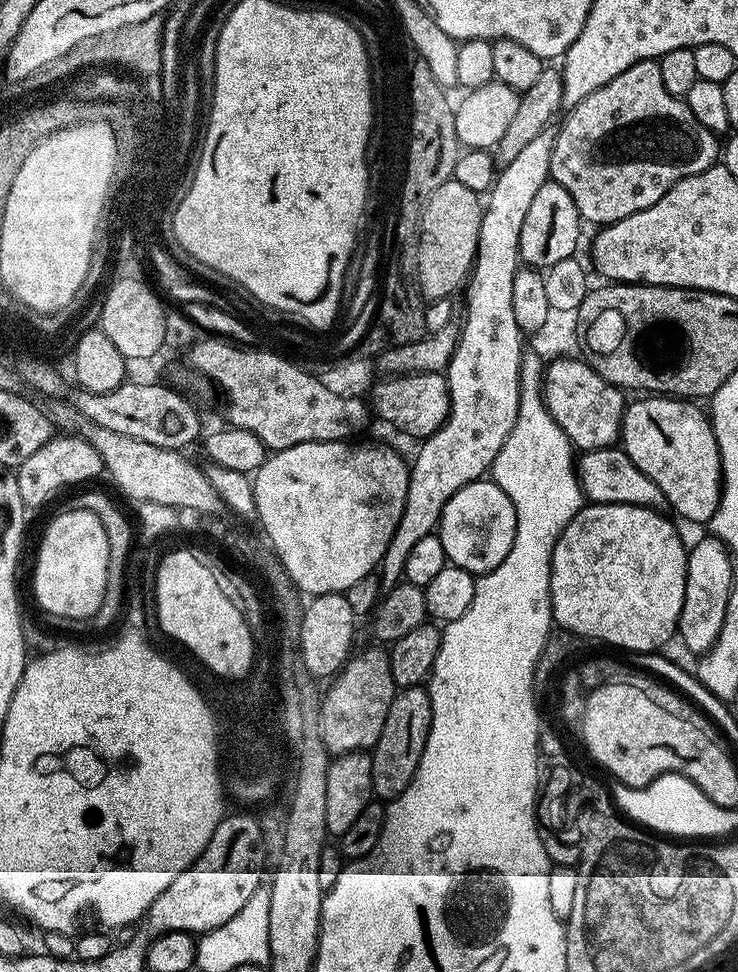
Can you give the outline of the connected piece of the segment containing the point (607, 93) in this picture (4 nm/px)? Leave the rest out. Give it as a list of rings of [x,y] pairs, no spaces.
[[[639,60],[630,70],[618,74],[618,78],[578,102],[567,115],[563,117],[560,132],[555,133],[550,176],[574,198],[581,221],[588,223],[589,220],[595,226],[613,224],[630,214],[638,214],[638,210],[654,206],[654,202],[682,178],[690,178],[690,174],[698,174],[717,163],[722,152],[721,141],[716,141],[719,140],[717,133],[706,130],[706,126],[690,114],[687,103],[662,86],[660,66],[655,60]]]

